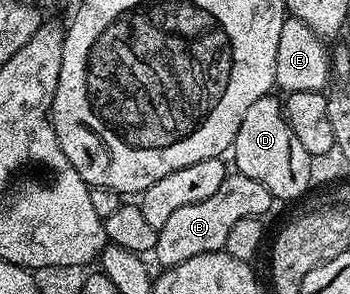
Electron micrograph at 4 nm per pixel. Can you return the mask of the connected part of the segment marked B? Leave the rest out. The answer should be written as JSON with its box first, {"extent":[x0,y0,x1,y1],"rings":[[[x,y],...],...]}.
{"extent":[153,173,276,269],"rings":[[[228,173],[224,177],[224,185],[207,197],[205,201],[196,201],[196,205],[184,205],[184,209],[176,209],[168,221],[158,228],[158,240],[154,246],[153,258],[158,258],[159,268],[165,269],[180,265],[180,261],[188,261],[188,257],[200,257],[200,253],[212,253],[225,248],[228,233],[236,221],[244,217],[266,217],[270,206],[276,200],[260,181],[252,181],[252,177],[244,177],[237,173]]]}

